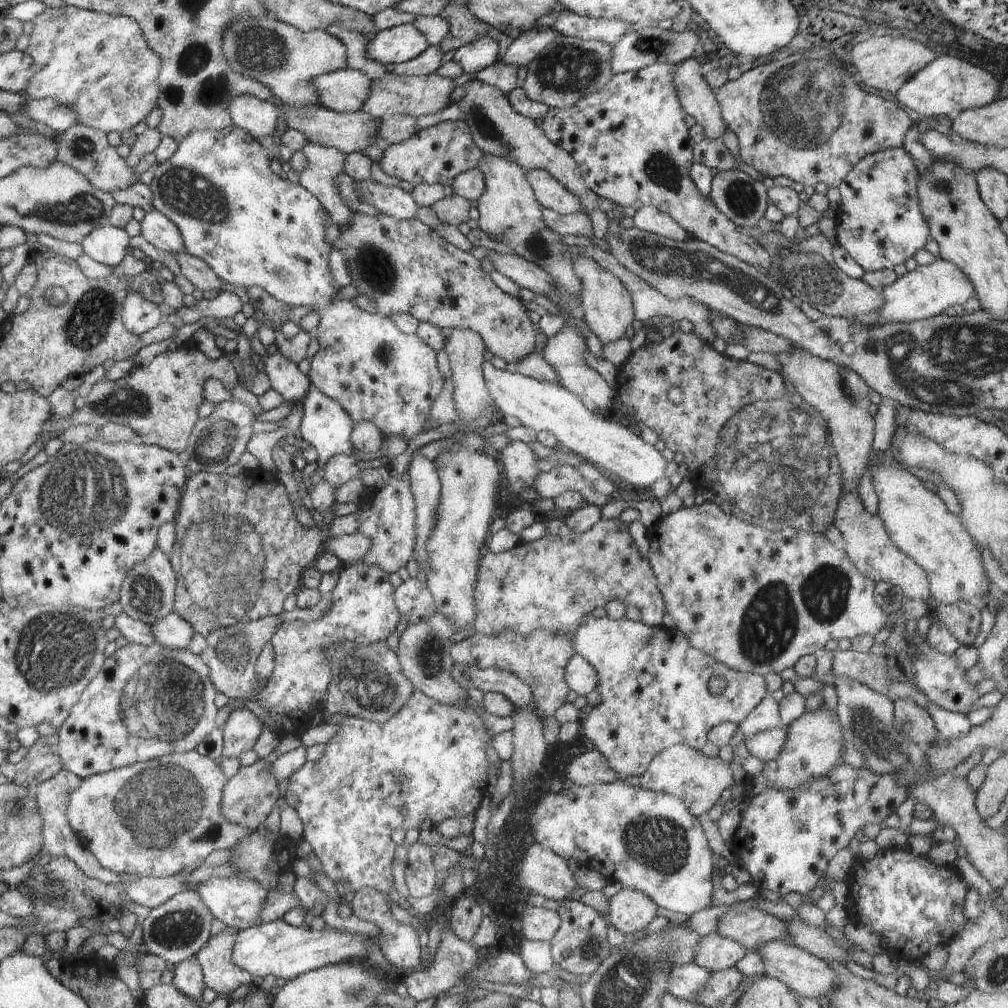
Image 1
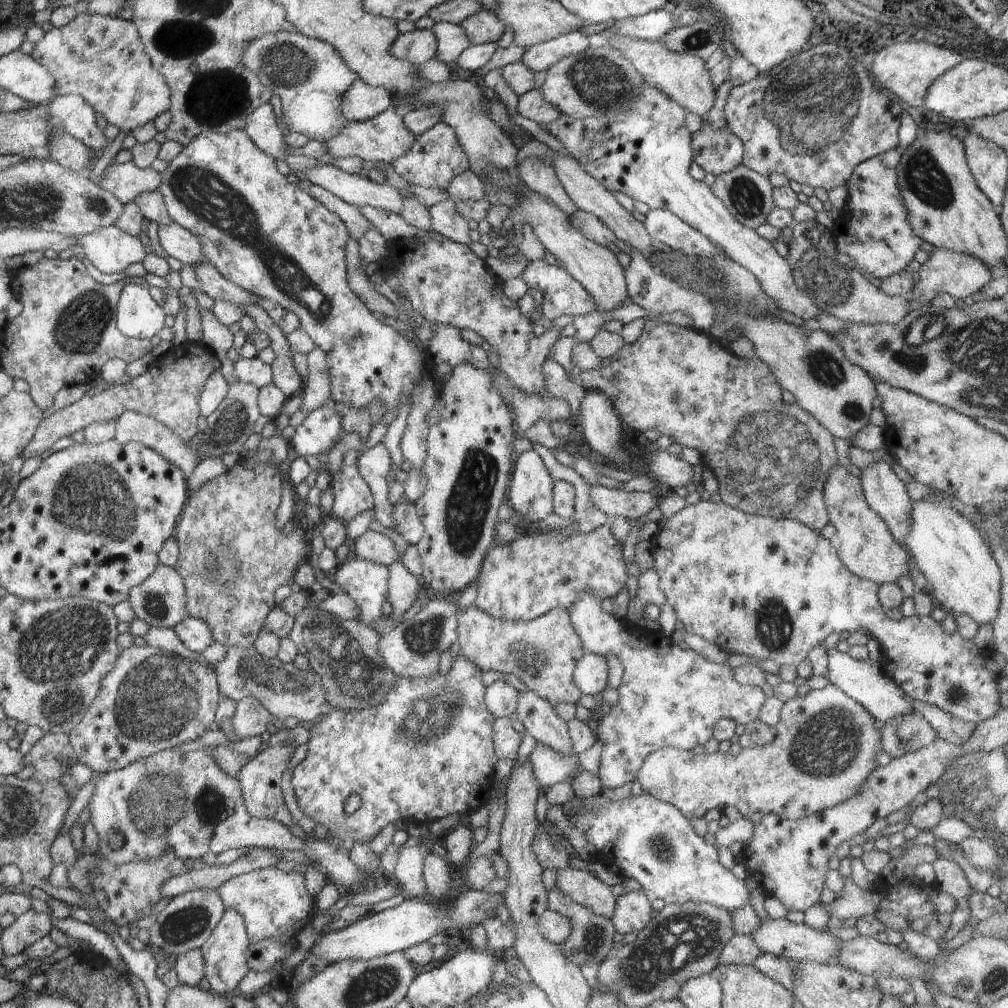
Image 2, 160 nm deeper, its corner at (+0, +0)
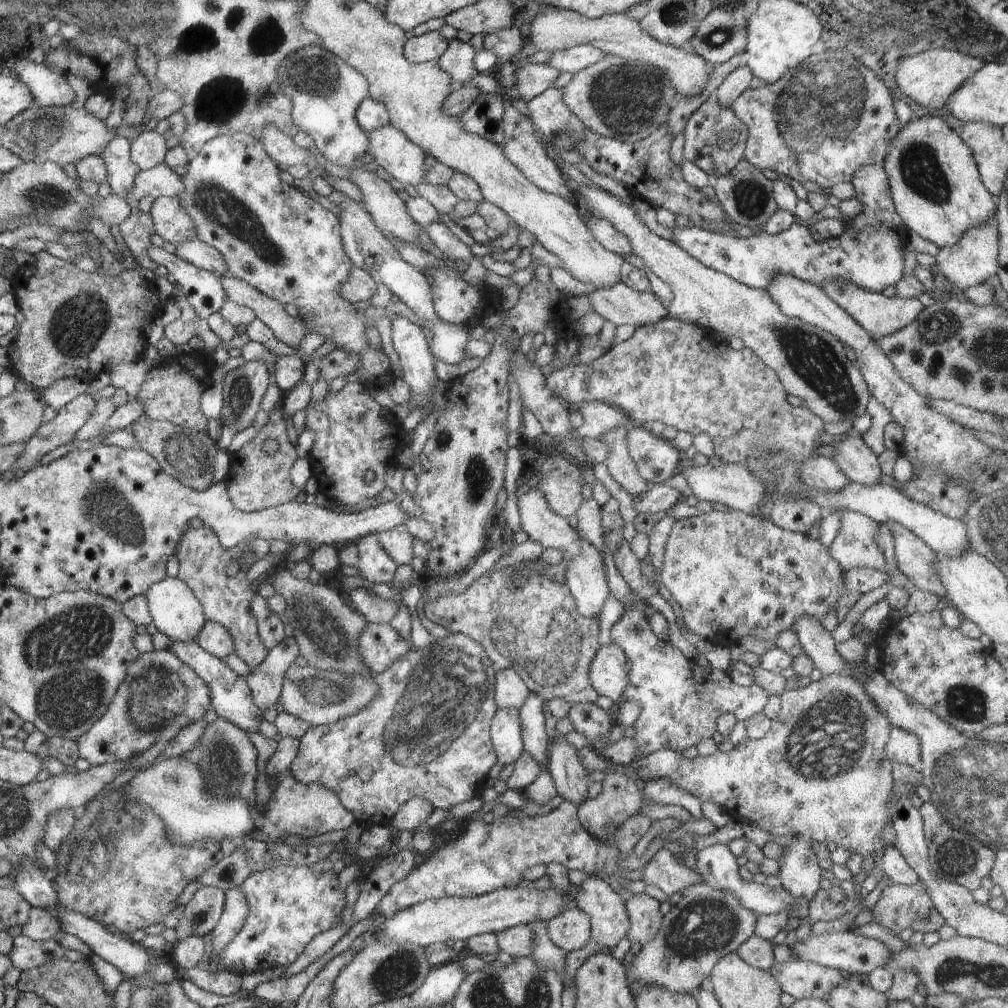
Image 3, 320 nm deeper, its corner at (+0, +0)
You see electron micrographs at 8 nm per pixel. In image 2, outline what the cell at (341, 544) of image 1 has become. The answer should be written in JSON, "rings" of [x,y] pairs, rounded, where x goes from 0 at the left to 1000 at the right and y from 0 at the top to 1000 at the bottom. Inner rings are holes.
{"rings":[[[365,525],[348,539],[348,552],[368,556],[386,563],[398,553],[385,531]]]}

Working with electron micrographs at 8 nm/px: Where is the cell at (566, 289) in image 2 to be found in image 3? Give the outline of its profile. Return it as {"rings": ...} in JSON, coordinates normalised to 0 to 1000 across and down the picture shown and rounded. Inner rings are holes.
{"rings":[[[613,280],[611,284],[607,284],[605,287],[592,287],[587,291],[579,292],[579,294],[583,295],[585,307],[589,311],[601,315],[611,323],[625,321],[627,323],[637,324],[664,314],[661,306],[647,294],[646,289],[634,290],[616,280]]]}

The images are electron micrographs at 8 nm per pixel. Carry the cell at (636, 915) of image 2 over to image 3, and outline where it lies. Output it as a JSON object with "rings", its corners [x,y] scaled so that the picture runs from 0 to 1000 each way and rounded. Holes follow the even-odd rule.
{"rings":[[[642,886],[631,887],[620,895],[620,903],[625,915],[622,931],[628,935],[645,935],[657,914],[658,907],[654,903],[656,896]]]}

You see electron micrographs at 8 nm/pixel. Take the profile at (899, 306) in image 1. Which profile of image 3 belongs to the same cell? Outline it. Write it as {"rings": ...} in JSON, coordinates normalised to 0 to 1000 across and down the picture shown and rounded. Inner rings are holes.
{"rings":[[[986,215],[982,219],[972,221],[961,226],[948,240],[946,244],[933,246],[929,255],[928,267],[935,273],[936,278],[947,286],[947,290],[956,290],[958,286],[964,286],[979,280],[990,270],[990,238],[992,236],[989,221]]]}

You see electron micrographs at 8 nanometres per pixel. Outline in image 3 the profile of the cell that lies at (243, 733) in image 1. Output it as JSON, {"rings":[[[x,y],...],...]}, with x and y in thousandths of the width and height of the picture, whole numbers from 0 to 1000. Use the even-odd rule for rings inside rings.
{"rings":[[[287,628],[283,635],[265,647],[262,657],[243,673],[252,700],[258,704],[258,712],[261,712],[263,704],[277,695],[284,665],[293,659],[296,651],[294,635]]]}

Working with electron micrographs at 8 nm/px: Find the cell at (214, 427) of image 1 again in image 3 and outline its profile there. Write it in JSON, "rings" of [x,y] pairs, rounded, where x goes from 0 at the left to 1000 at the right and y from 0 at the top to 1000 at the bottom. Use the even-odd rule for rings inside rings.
{"rings":[[[262,357],[244,359],[222,374],[220,406],[217,421],[232,423],[235,429],[252,421],[259,398],[269,375]]]}

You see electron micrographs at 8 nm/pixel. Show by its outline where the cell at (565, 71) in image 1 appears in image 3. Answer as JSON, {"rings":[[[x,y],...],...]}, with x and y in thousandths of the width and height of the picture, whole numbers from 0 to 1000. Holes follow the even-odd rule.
{"rings":[[[607,54],[591,63],[567,72],[567,79],[559,87],[558,101],[582,129],[589,129],[599,137],[617,141],[635,141],[653,125],[664,119],[665,101],[675,94],[665,83],[663,73],[641,62],[627,62]]]}

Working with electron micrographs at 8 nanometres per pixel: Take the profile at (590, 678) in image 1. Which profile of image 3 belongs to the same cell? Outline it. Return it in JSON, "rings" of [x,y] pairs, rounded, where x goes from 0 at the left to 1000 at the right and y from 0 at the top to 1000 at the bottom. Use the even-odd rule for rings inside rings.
{"rings":[[[607,637],[604,641],[593,643],[591,650],[587,653],[585,665],[583,665],[583,675],[593,689],[601,690],[609,696],[616,696],[619,683],[623,681],[623,663],[625,661],[623,661],[619,647]]]}

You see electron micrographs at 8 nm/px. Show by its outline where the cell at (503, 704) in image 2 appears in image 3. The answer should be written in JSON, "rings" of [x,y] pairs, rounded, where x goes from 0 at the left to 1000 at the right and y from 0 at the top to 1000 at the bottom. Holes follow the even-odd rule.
{"rings":[[[508,663],[493,666],[490,681],[490,698],[494,703],[515,704],[527,688],[518,673]]]}

